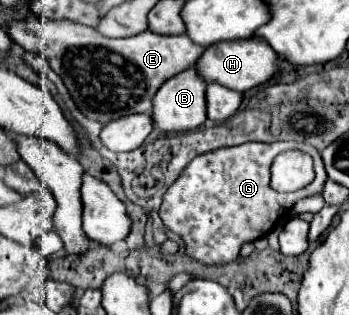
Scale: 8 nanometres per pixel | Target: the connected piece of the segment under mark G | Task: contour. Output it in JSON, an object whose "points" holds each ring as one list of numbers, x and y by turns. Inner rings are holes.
{"points":[[247,142,247,144,241,144,241,146,219,148,219,150,213,150,213,152,197,156,183,170,179,180,173,186,169,186,169,190,165,192,159,216,161,216,163,224,171,232,175,232,175,234,179,234,183,238,187,256,191,256,191,258,195,258,197,262,203,262,203,264,229,264,229,262,237,260,241,244,253,242,253,240,265,236,279,222,279,218,293,208,293,204,299,198,313,196,313,194,321,192,325,180,327,180,327,174,325,174,325,166,321,162,321,154,309,144,297,144,297,142,271,142,271,144],[293,148,303,150,303,152,307,152,313,158,313,162,315,162,315,178,303,190,297,190,293,194,279,194,279,192,275,192,269,186,271,164,273,164,275,156,279,156,285,150,293,150]]}

